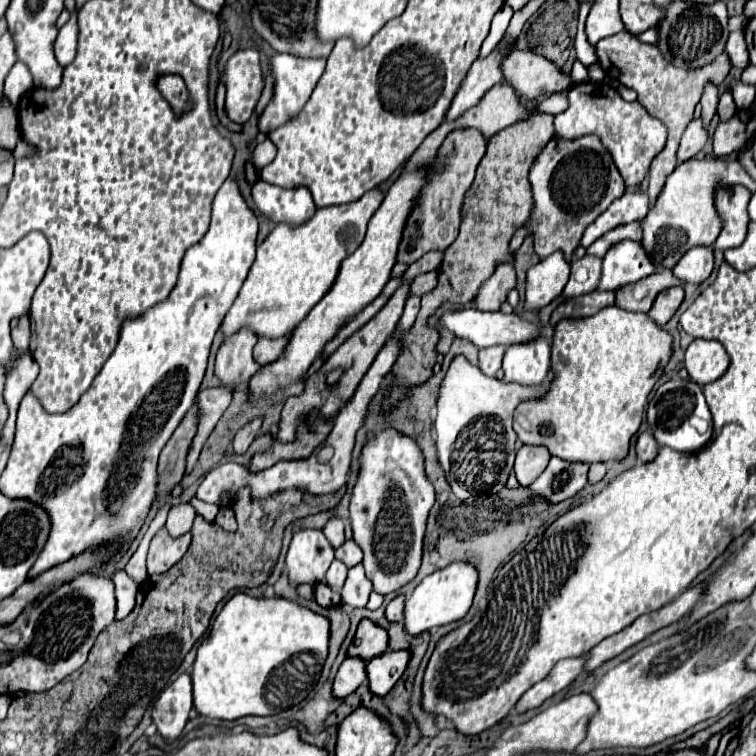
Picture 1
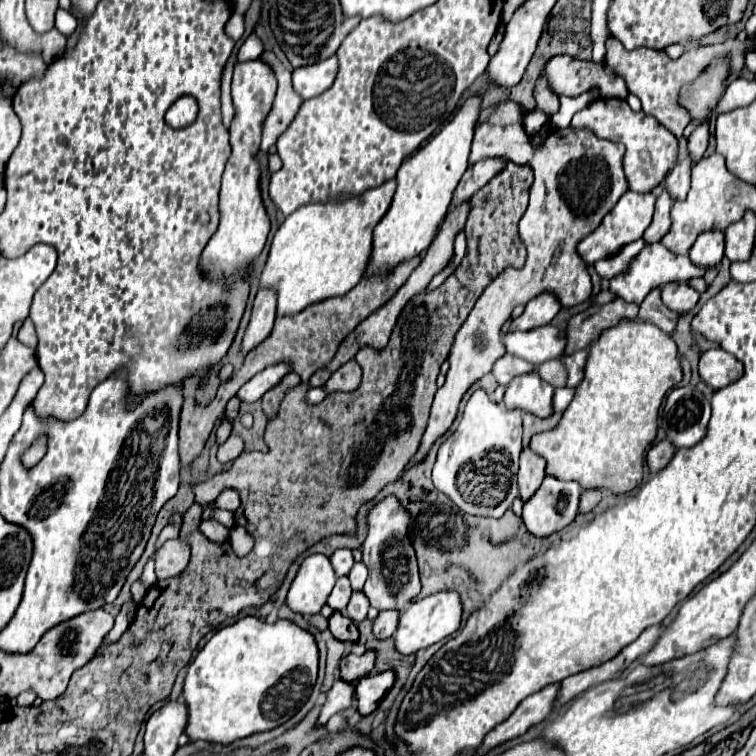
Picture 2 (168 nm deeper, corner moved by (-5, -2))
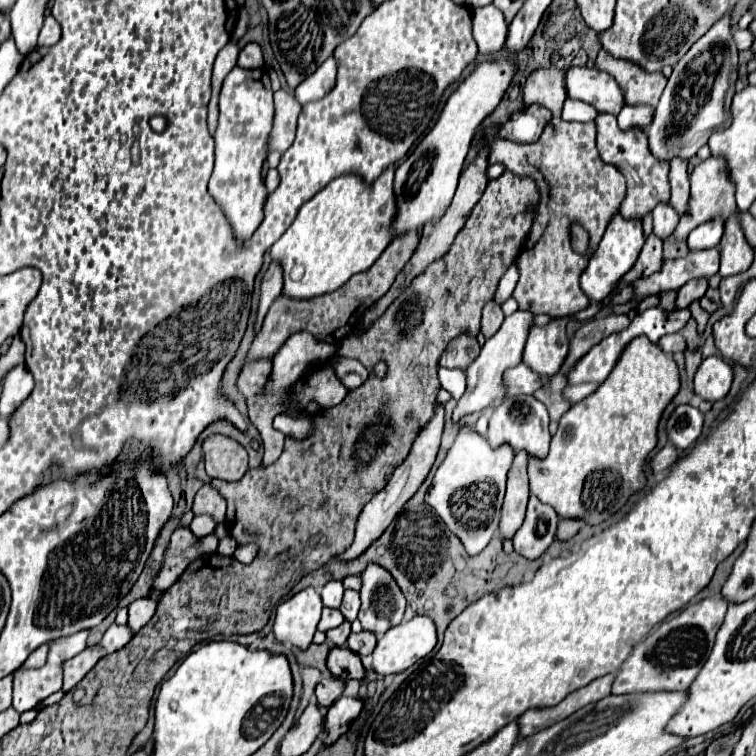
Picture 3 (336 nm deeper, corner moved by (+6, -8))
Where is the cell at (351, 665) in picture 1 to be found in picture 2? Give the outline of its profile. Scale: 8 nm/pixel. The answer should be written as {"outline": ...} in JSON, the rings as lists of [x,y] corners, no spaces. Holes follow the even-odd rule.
{"outline":[[[335,681],[333,687],[327,691],[327,699],[325,705],[321,707],[315,727],[325,727],[335,713],[351,707],[353,701],[355,701],[355,685],[345,685],[345,681]]]}

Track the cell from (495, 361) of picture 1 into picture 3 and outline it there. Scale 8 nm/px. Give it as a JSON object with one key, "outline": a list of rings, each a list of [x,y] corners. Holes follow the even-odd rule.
{"outline":[[[524,363],[504,371],[504,389],[508,397],[532,395],[538,387],[540,387],[538,375],[532,369],[528,369]]]}

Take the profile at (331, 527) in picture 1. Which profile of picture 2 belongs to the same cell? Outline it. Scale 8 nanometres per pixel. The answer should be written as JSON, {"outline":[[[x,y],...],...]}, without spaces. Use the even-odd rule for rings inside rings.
{"outline":[[[339,549],[339,551],[333,553],[333,557],[331,557],[331,565],[333,565],[337,577],[349,575],[353,563],[355,563],[355,561],[353,561],[353,553],[347,551],[347,549]]]}

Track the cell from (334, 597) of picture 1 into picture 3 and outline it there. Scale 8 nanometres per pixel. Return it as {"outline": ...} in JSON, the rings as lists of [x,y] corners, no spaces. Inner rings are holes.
{"outline":[[[330,647],[328,657],[326,657],[326,665],[330,669],[330,673],[338,679],[362,679],[364,677],[364,667],[360,661],[360,655],[356,655],[354,651],[348,651],[348,647]]]}

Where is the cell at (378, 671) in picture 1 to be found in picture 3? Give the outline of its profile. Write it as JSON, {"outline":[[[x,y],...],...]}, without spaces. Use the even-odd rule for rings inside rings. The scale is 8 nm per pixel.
{"outline":[[[340,697],[336,699],[336,703],[326,711],[326,721],[324,721],[324,727],[328,729],[328,739],[324,741],[326,745],[334,743],[340,735],[344,735],[352,721],[360,715],[364,707],[364,701],[360,697]]]}

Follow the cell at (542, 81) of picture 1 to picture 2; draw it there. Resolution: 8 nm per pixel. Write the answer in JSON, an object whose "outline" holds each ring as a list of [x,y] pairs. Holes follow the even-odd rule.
{"outline":[[[557,55],[545,65],[543,75],[557,95],[577,97],[593,87],[597,87],[605,99],[627,99],[629,95],[625,79],[603,61],[595,63],[571,55]]]}

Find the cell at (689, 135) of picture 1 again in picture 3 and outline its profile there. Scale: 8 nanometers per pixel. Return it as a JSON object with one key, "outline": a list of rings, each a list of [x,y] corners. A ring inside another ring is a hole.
{"outline":[[[658,203],[654,207],[654,233],[660,239],[666,239],[668,235],[672,235],[676,229],[676,223],[678,223],[678,215],[670,203]]]}

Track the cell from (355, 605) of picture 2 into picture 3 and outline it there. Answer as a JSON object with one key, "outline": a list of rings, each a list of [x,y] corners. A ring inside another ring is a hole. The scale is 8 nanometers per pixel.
{"outline":[[[344,621],[340,627],[334,627],[332,631],[326,633],[326,637],[330,639],[330,643],[332,643],[332,645],[340,645],[340,647],[346,645],[348,635],[350,635],[350,623],[348,623],[348,621]]]}

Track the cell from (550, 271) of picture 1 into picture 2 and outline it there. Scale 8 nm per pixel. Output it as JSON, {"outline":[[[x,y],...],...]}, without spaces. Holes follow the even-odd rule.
{"outline":[[[543,293],[525,305],[523,315],[511,321],[509,331],[531,331],[535,327],[547,325],[559,313],[559,309],[559,301],[555,301],[555,297],[549,293]]]}

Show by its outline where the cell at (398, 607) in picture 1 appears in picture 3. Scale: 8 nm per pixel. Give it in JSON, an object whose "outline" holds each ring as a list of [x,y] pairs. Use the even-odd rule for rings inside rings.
{"outline":[[[360,631],[360,633],[350,633],[348,637],[348,647],[352,651],[356,651],[358,655],[366,657],[374,651],[376,647],[376,635],[372,635],[370,631]]]}

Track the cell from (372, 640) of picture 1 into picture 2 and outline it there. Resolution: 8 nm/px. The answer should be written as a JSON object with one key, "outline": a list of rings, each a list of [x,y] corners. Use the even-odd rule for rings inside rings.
{"outline":[[[365,651],[363,655],[355,657],[353,653],[343,657],[339,663],[339,677],[347,683],[355,683],[361,677],[367,677],[375,663],[375,651]]]}

